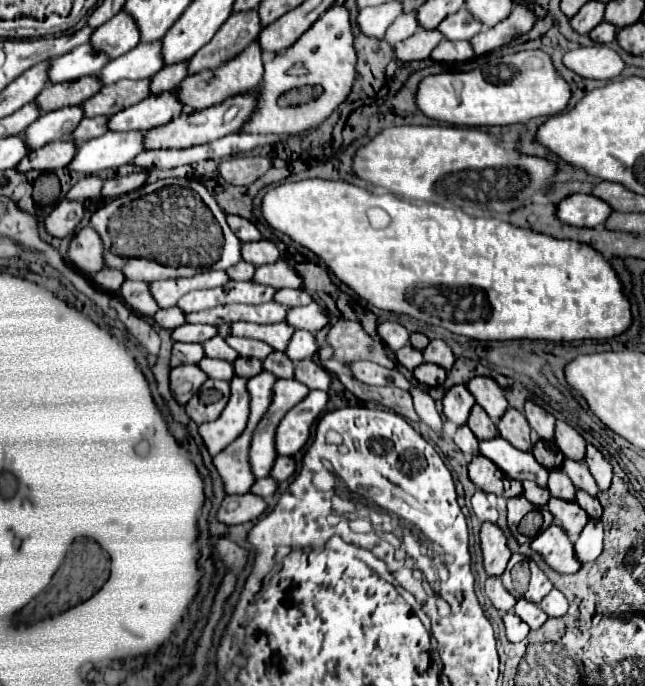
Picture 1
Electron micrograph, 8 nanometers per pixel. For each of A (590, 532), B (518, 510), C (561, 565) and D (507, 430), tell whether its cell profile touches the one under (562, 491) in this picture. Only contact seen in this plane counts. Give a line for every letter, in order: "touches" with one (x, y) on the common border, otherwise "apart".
A: apart
B: apart
C: apart
D: apart

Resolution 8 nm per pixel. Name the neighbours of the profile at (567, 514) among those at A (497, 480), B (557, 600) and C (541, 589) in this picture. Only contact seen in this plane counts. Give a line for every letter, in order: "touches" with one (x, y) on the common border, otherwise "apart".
A: apart
B: apart
C: apart

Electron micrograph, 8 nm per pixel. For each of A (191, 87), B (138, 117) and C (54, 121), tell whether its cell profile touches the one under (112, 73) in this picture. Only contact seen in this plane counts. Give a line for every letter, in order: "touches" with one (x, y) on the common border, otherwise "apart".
A: apart
B: apart
C: apart

